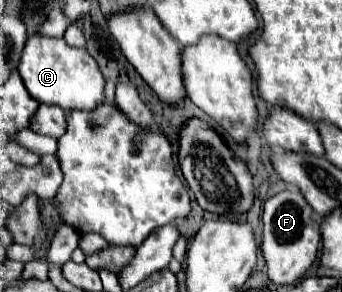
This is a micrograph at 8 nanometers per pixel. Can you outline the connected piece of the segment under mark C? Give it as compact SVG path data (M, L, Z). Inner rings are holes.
M31 34L21 56L19 74L25 82L25 88L37 102L61 106L67 112L91 112L105 100L105 80L99 72L97 62L89 56L87 48L71 48L63 38L55 40Z

